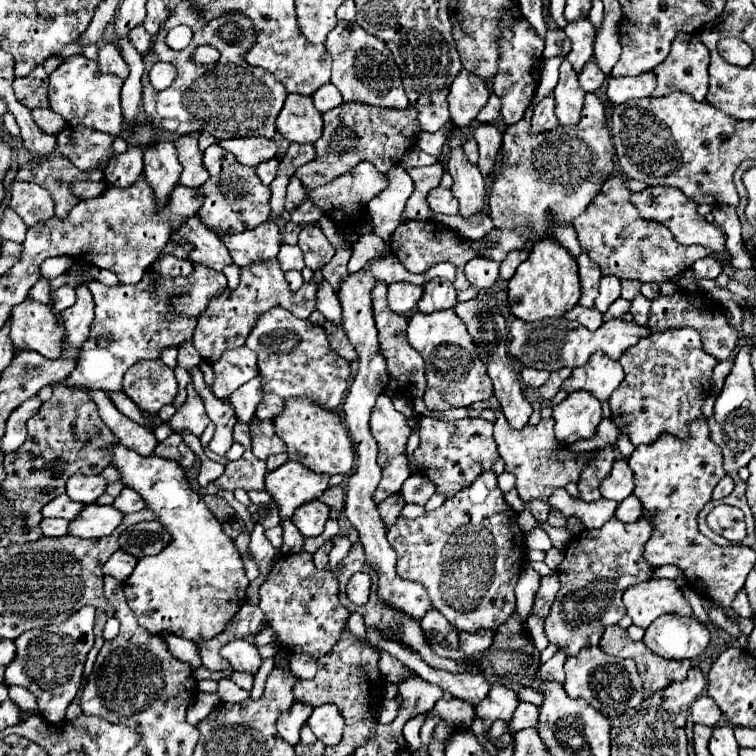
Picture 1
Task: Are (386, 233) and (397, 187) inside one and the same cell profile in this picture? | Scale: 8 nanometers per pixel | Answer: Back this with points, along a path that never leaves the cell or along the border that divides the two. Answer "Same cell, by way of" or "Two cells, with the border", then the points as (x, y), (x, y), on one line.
Same cell, by way of (389, 210)

